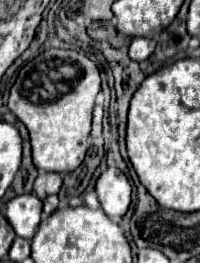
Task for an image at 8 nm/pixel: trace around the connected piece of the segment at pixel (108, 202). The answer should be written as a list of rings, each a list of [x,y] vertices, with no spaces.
[[[108,167],[98,179],[96,179],[96,195],[100,199],[100,205],[104,209],[104,213],[112,219],[112,217],[122,217],[128,211],[130,205],[130,195],[132,195],[132,187],[126,179],[126,175],[116,169],[116,167]]]

